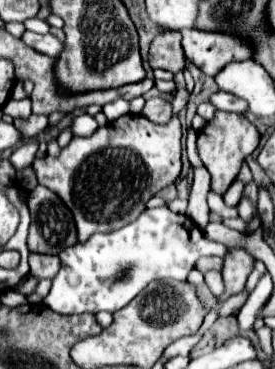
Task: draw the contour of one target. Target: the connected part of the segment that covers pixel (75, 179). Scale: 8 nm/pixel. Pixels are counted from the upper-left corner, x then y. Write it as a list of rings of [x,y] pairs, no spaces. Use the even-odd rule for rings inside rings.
[[[129,113],[107,123],[105,127],[99,127],[91,137],[73,137],[57,157],[45,155],[43,159],[35,159],[33,171],[37,181],[55,191],[71,209],[77,225],[77,239],[87,241],[97,231],[115,231],[135,221],[145,211],[145,203],[157,193],[157,181],[159,191],[175,183],[181,173],[181,123],[177,117],[171,117],[169,123],[159,125],[143,115]]]

